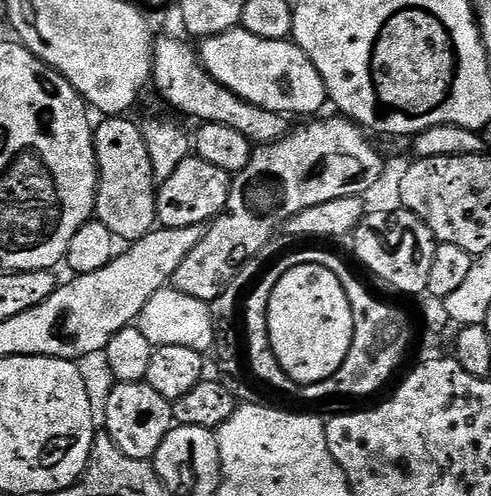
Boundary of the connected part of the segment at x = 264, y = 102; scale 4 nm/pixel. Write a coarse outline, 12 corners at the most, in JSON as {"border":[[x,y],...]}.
{"border":[[238,26],[199,55],[263,110],[313,118],[329,91],[292,39]]}

